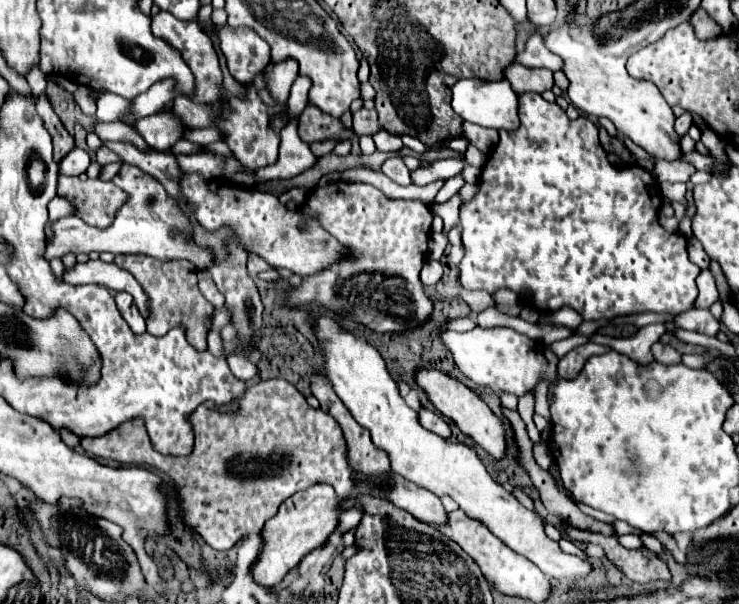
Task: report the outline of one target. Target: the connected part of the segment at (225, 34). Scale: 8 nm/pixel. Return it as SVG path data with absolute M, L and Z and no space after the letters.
M222 25L216 29L216 35L220 39L220 51L226 57L228 71L236 81L250 81L270 63L270 45L254 33L254 29L232 29L230 25Z

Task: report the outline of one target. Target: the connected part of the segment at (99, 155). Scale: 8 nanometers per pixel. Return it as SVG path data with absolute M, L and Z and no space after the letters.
M100 147L98 151L96 151L96 161L100 163L100 165L108 165L108 163L114 163L114 161L120 161L120 157L114 153L114 151L110 151L108 147Z

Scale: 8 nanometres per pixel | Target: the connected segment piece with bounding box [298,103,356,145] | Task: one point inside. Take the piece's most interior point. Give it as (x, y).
(315, 125)

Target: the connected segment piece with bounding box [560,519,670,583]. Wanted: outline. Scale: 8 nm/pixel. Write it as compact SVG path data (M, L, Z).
M560 519L560 525L564 529L564 533L574 539L574 541L582 541L582 543L596 543L604 549L608 561L622 571L630 581L636 583L650 583L650 581L670 581L670 571L666 561L648 551L646 547L642 549L626 549L618 543L618 539L600 535L600 533L590 533L578 527L572 527L568 521Z

